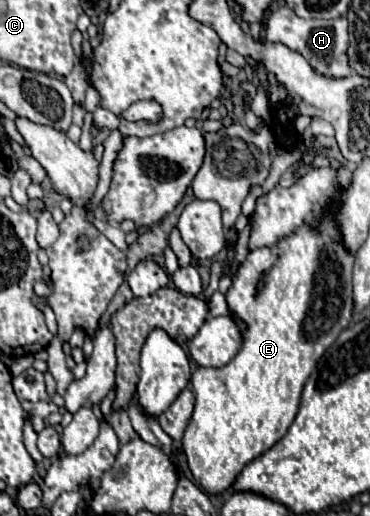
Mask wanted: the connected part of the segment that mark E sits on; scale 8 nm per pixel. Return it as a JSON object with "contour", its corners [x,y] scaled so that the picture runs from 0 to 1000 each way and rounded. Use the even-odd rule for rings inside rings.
{"contour":[[[868,415],[857,430],[846,434],[824,434],[814,442],[803,442],[792,453],[781,453],[776,461],[754,465],[749,477],[738,481],[700,481],[700,484],[684,484],[673,488],[668,504],[646,516],[635,539],[630,539],[630,550],[619,558],[619,566],[608,570],[614,574],[614,585],[619,585],[619,597],[635,605],[641,616],[651,616],[657,624],[668,624],[668,640],[657,640],[657,674],[646,678],[646,686],[603,713],[530,713],[516,729],[516,744],[522,744],[522,760],[527,760],[527,798],[511,814],[511,826],[500,833],[500,845],[495,845],[495,857],[489,857],[489,868],[500,876],[500,888],[505,888],[505,903],[522,919],[522,926],[532,930],[532,938],[559,953],[559,957],[603,957],[614,946],[630,942],[635,926],[651,919],[651,911],[662,907],[662,899],[673,899],[678,891],[689,891],[700,880],[722,876],[743,857],[754,857],[754,849],[765,849],[765,841],[776,837],[776,829],[786,826],[786,818],[797,814],[797,802],[808,795],[808,779],[814,779],[814,760],[819,760],[819,748],[835,733],[835,725],[846,721],[851,705],[862,702],[862,694],[878,686],[878,678],[905,663],[905,655],[922,647],[922,640],[938,636],[943,620],[949,620],[949,609],[954,609],[954,554],[949,554],[949,523],[954,523],[954,492],[943,492],[932,481],[927,481],[927,469],[922,469],[922,453],[916,453],[916,442],[905,434],[905,426],[884,415]],[[700,535],[716,535],[716,554],[705,566],[695,566],[695,547],[700,547]]]}

